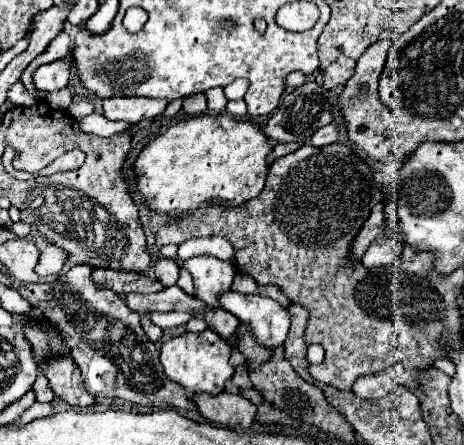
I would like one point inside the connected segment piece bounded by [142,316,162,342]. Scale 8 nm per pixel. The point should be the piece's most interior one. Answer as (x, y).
(150, 328)

